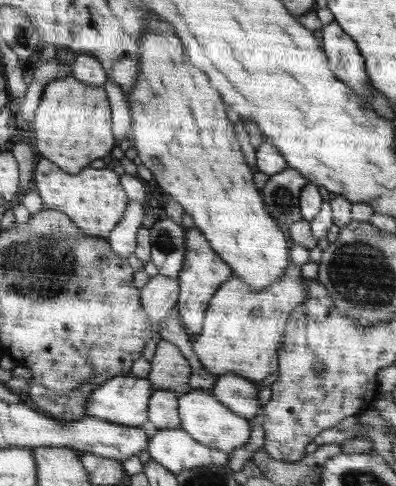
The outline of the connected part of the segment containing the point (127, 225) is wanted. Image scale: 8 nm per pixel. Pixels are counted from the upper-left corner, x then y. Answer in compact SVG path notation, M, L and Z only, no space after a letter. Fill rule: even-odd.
M131 201L127 214L123 221L113 230L109 239L111 245L117 254L123 257L131 257L137 253L139 247L139 228L144 225L144 207L145 203Z

